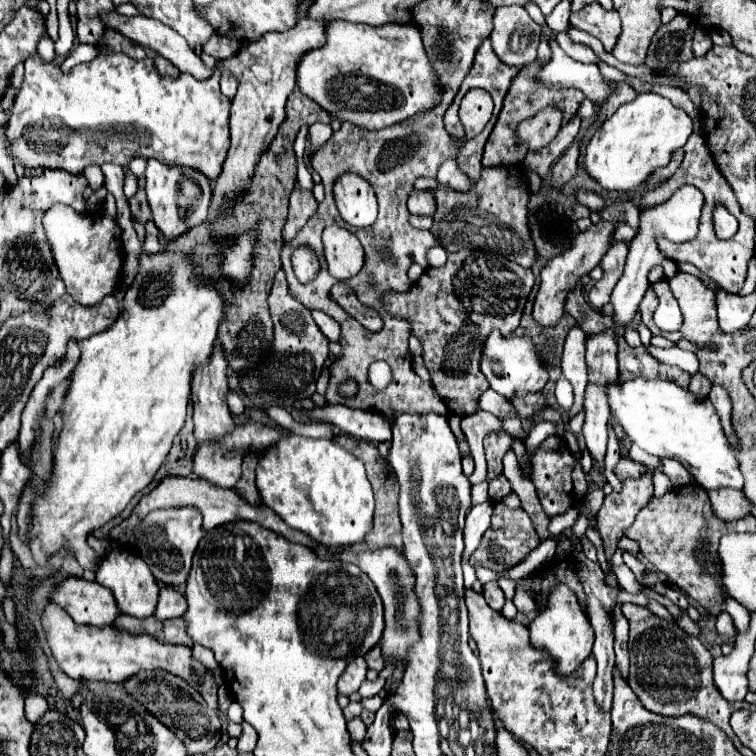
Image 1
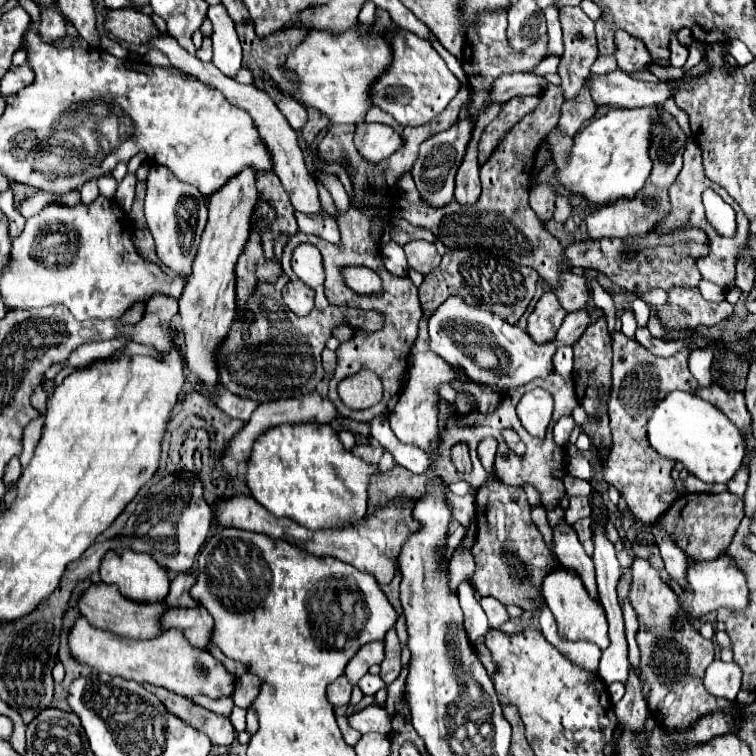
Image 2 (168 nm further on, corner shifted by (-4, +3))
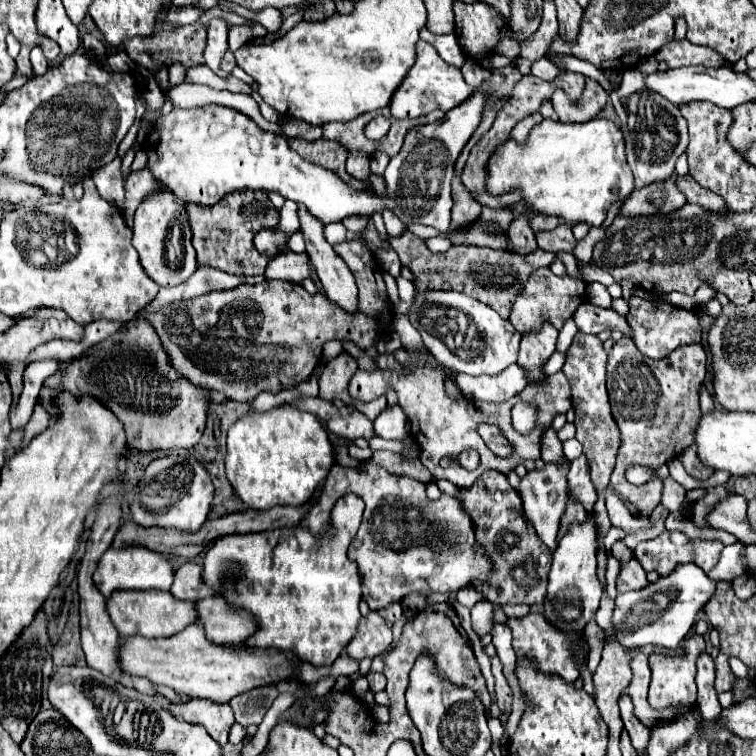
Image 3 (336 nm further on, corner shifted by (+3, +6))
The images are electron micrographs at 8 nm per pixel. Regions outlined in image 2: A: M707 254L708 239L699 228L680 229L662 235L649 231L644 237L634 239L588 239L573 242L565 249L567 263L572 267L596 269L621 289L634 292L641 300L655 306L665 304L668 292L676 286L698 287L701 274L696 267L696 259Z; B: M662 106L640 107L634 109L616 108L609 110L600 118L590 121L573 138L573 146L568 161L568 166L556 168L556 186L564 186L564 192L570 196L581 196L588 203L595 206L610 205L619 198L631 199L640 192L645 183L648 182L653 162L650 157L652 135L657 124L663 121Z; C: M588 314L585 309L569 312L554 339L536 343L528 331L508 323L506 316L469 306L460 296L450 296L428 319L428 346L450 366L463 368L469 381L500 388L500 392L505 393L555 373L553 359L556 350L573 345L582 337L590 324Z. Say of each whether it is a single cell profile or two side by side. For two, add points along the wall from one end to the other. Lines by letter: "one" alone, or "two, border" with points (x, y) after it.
A: two, border (634, 292), (660, 287), (667, 293)
B: one
C: one

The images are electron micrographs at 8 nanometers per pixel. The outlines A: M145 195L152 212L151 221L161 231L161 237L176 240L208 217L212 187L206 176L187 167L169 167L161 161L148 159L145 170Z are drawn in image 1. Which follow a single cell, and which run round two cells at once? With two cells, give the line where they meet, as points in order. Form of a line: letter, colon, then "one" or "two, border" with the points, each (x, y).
A: one

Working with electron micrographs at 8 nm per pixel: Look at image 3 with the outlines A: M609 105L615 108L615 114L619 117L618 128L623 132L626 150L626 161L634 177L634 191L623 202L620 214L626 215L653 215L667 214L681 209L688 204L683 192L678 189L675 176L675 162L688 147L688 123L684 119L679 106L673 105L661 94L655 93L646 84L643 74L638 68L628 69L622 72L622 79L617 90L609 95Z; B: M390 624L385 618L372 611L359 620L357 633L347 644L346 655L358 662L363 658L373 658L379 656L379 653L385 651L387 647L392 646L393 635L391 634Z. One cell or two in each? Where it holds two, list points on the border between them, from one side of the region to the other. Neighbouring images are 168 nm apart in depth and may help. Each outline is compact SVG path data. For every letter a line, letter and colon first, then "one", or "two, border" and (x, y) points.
A: two, border (674, 175), (663, 180), (653, 181), (634, 190)
B: one

